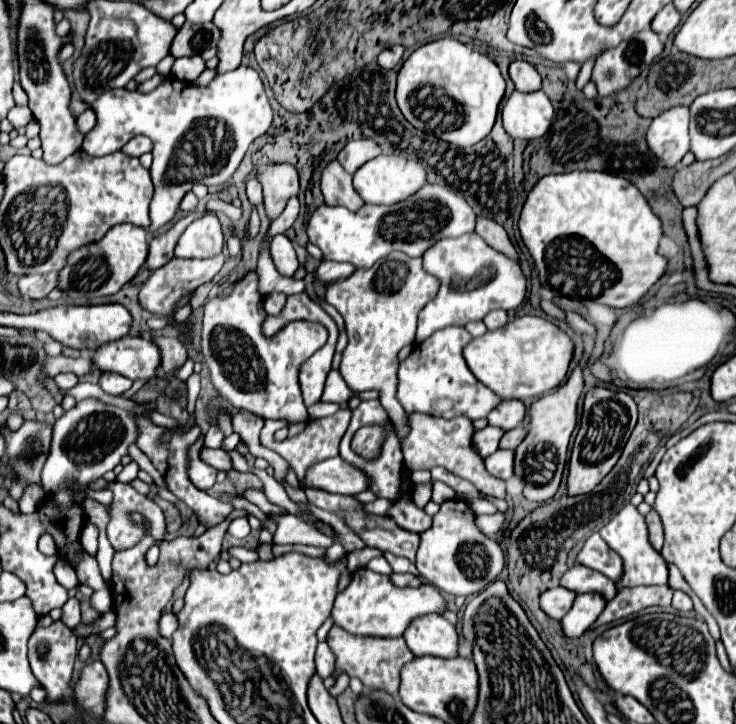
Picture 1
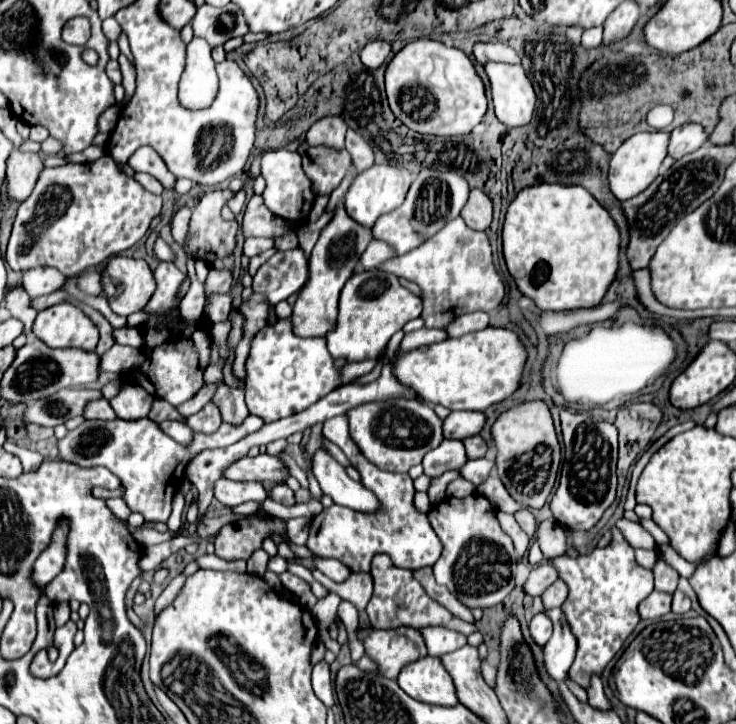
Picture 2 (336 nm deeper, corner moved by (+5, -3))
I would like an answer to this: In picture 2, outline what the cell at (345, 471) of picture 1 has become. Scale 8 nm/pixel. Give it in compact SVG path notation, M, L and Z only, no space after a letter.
M258 455L258 457L244 457L232 463L228 471L224 471L224 477L234 481L274 481L284 483L290 477L288 465L280 457L272 455Z

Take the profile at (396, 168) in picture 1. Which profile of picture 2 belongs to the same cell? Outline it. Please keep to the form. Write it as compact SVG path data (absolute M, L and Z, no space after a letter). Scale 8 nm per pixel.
M372 165L370 169L358 173L346 193L346 211L348 215L364 227L372 227L372 223L404 203L404 197L414 181L414 175L408 169L400 169L394 165Z

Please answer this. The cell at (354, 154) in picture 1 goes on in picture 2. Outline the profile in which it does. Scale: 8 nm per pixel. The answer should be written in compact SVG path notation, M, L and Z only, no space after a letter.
M348 129L348 135L346 135L346 151L350 153L352 165L358 171L364 171L374 165L372 147L368 143L364 143L364 139L360 139L360 135L356 135L356 131L352 131L352 129Z

